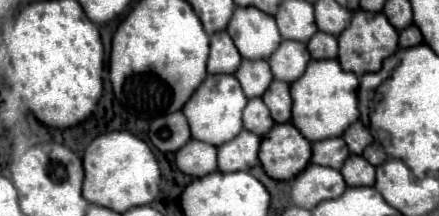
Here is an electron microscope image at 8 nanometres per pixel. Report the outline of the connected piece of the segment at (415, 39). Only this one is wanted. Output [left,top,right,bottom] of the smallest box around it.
[400,26,422,48]

